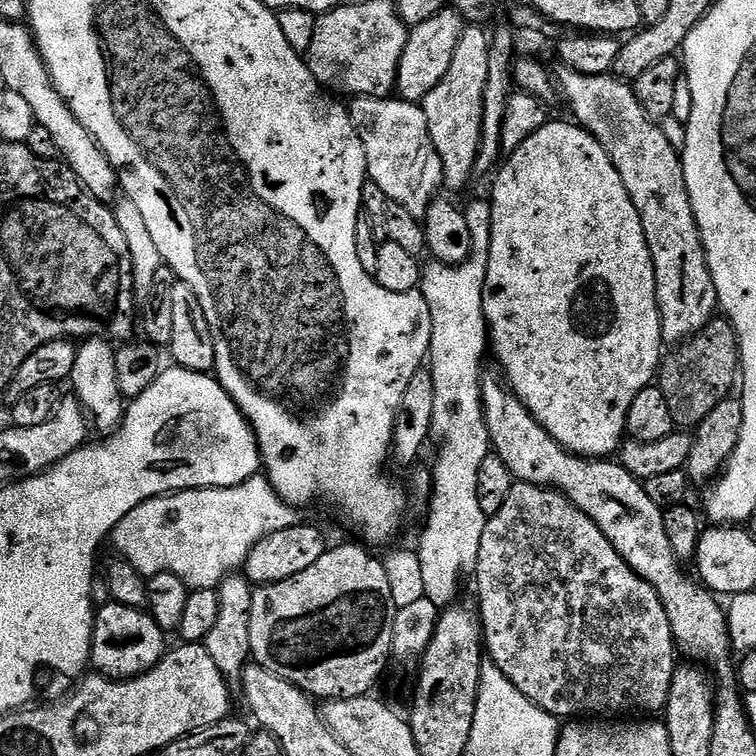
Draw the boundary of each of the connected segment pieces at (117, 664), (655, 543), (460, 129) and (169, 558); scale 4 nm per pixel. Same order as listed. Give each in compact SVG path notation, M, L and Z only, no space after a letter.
M109 602L95 613L92 621L92 654L90 664L109 680L132 680L144 676L164 657L166 633L144 608L131 608Z
M485 375L480 381L484 421L495 456L506 462L510 474L519 483L553 488L555 492L564 495L575 508L582 510L582 514L586 514L586 518L590 518L590 522L594 522L594 526L598 526L598 530L606 534L610 546L618 550L620 557L643 580L650 582L650 586L654 586L670 618L672 639L675 640L677 649L682 650L683 655L685 652L689 661L707 665L717 681L731 681L734 664L733 661L732 664L728 661L730 641L725 609L719 604L721 601L703 584L691 575L688 577L680 569L683 568L681 561L676 559L676 555L670 550L670 542L666 539L664 509L650 502L643 483L634 474L627 472L619 462L608 458L585 458L567 452L534 419L511 387L506 386L505 381L497 376Z
M480 26L465 27L462 38L454 50L454 58L443 69L444 77L430 94L422 101L426 114L426 126L442 160L444 188L447 191L460 192L474 177L476 158L482 138L482 110L484 109L484 91L490 36Z
M257 474L238 486L191 488L185 492L170 492L166 496L142 502L142 506L130 510L130 514L126 514L122 522L118 522L110 540L111 543L116 543L116 548L120 551L117 553L145 578L169 572L182 578L182 582L187 584L189 589L219 589L225 576L243 569L250 550L254 550L256 543L266 538L266 534L278 534L278 530L286 530L297 522L297 509L276 493L267 475Z

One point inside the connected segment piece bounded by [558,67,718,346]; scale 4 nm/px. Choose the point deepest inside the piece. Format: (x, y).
(607, 107)

